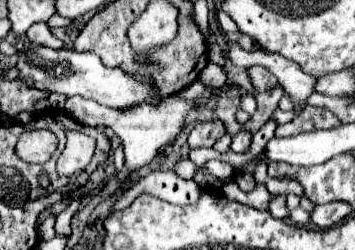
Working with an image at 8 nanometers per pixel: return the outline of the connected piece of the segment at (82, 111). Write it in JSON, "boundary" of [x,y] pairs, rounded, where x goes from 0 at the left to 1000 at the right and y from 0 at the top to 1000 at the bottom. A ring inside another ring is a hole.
{"boundary":[[[225,380],[186,396],[186,444],[220,492],[231,492],[231,500],[282,500],[282,492],[304,500],[344,556],[349,652],[366,692],[411,668],[462,580],[485,572],[513,532],[535,428],[546,428],[535,404],[507,404],[507,388],[496,388],[496,380],[479,380],[473,404],[451,404],[451,420],[383,420],[383,436],[361,436],[361,452],[338,452],[332,436],[293,428],[270,404],[225,388]]]}

